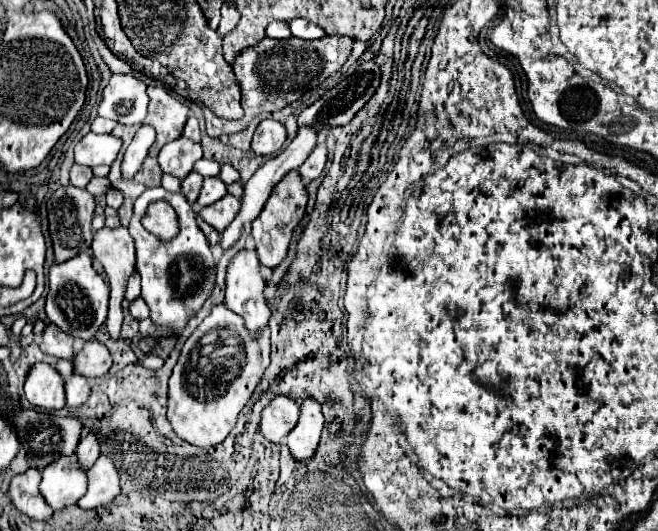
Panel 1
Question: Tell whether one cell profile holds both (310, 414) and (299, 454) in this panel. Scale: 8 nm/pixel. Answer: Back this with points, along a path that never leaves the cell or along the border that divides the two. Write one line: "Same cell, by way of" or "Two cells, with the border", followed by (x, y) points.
Same cell, by way of (306, 434)

